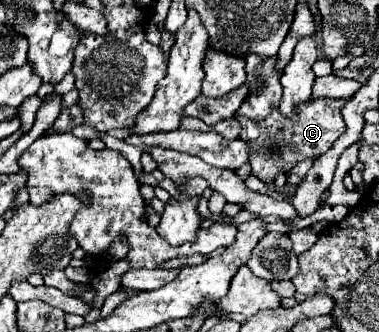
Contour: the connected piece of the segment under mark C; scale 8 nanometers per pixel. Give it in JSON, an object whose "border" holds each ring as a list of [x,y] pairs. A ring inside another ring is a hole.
{"border":[[[334,98],[310,100],[306,102],[306,106],[302,106],[302,114],[298,114],[298,118],[282,118],[282,114],[274,110],[274,114],[266,118],[266,122],[246,122],[246,118],[238,118],[236,114],[236,120],[242,124],[240,138],[244,142],[250,142],[250,146],[278,146],[278,142],[282,142],[282,146],[288,146],[286,150],[282,150],[284,152],[282,158],[266,158],[266,154],[264,156],[254,154],[254,158],[250,158],[252,174],[260,178],[262,182],[272,184],[278,172],[288,172],[300,160],[324,154],[338,140],[338,136],[346,130],[346,124],[342,122],[342,114],[340,114],[342,102],[346,100],[334,100]]]}

